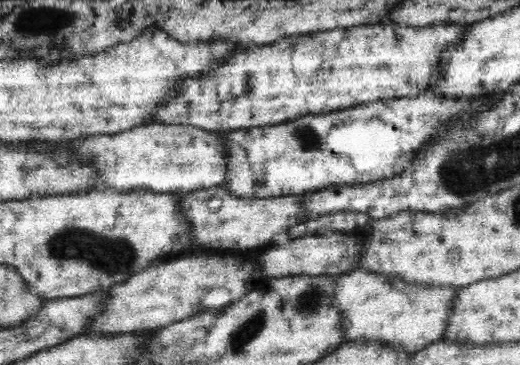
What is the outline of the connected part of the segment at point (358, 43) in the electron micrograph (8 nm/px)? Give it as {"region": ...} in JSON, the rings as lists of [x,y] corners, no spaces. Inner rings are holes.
{"region":[[[383,21],[379,24],[363,24],[351,27],[336,28],[335,30],[313,32],[312,34],[292,35],[280,37],[276,42],[257,45],[254,47],[246,48],[245,50],[238,50],[229,59],[225,59],[227,63],[221,67],[217,67],[215,71],[207,71],[194,77],[187,77],[183,79],[183,83],[177,87],[177,95],[173,97],[175,101],[165,101],[167,105],[159,109],[159,113],[155,115],[157,123],[167,125],[189,125],[207,130],[210,132],[227,132],[231,130],[247,130],[253,127],[265,127],[273,124],[283,123],[289,119],[297,119],[303,115],[317,115],[321,111],[339,111],[339,109],[351,108],[361,103],[374,102],[377,100],[397,99],[397,98],[412,98],[416,95],[421,95],[424,91],[429,90],[429,85],[433,81],[433,77],[439,71],[439,61],[443,57],[443,53],[451,47],[457,45],[465,31],[469,29],[470,25],[467,23],[459,22],[453,24],[451,22],[437,22],[432,26],[425,27],[411,27],[409,25],[397,24],[397,22]]]}

